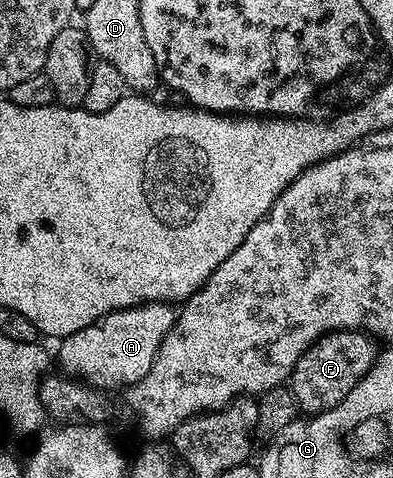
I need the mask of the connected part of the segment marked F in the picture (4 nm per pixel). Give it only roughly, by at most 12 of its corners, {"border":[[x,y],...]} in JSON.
{"border":[[332,331],[291,373],[297,408],[338,406],[376,364],[377,340]]}

